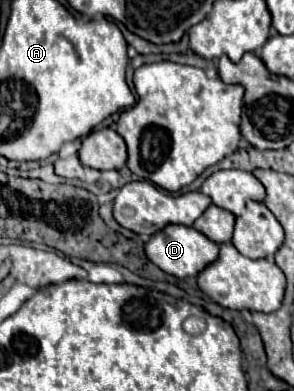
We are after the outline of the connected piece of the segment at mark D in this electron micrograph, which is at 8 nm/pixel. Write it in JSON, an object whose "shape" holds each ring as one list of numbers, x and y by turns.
{"shape":[[168,225,160,233,152,235,150,241,146,243,146,255,148,259,158,265,162,271,186,279,186,277,196,277,200,271,204,271,208,265,212,265,218,259,220,247,212,243,206,235,200,235,194,227,184,227,184,225]]}

